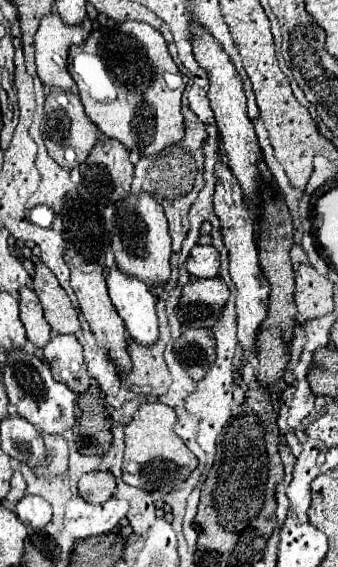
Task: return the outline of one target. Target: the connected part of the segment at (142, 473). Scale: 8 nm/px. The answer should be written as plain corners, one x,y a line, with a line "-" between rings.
143,403
133,421
125,427
125,459
123,459
123,481
145,491
169,493
181,485
197,467
197,457
189,451
183,439
175,433
177,413
163,403

